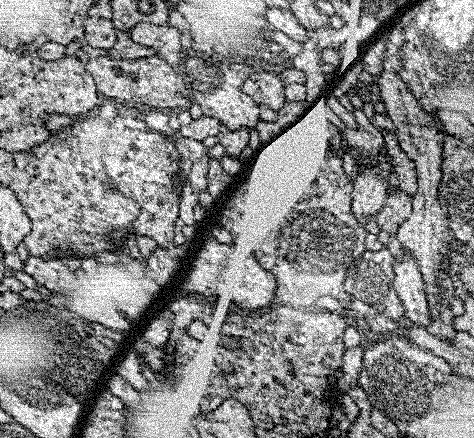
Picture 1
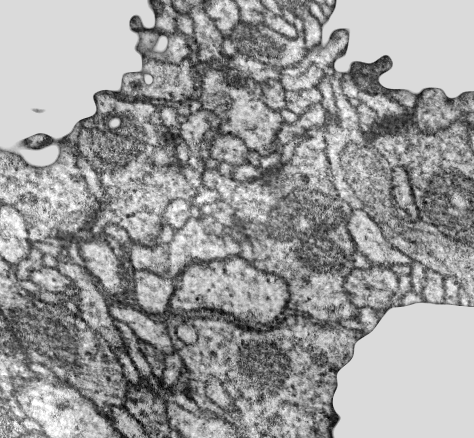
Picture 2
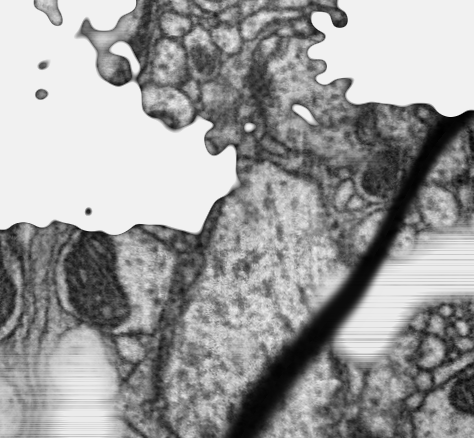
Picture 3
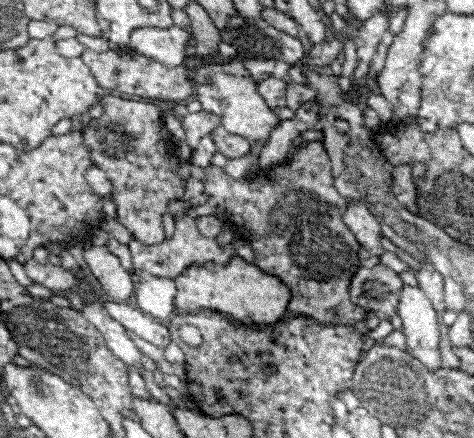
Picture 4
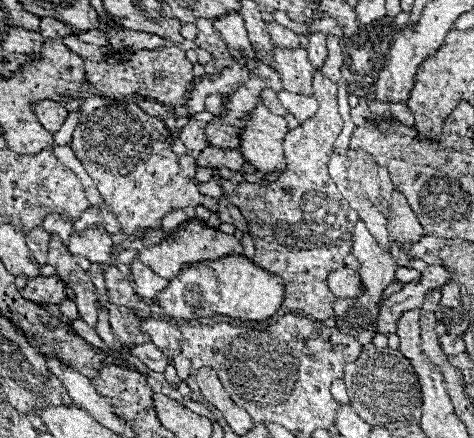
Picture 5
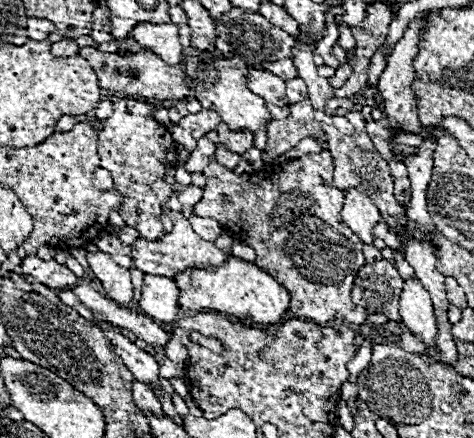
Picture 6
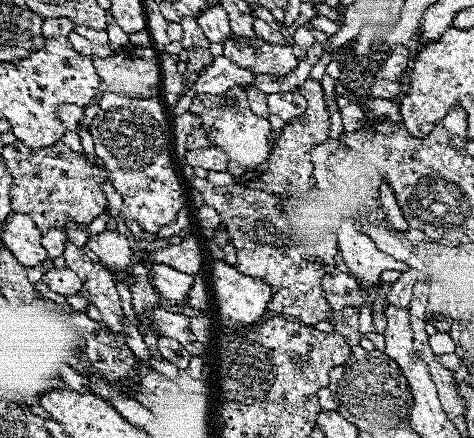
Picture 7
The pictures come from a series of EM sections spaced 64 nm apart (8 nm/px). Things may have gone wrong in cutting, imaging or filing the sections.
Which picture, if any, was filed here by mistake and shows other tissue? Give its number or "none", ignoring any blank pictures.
3

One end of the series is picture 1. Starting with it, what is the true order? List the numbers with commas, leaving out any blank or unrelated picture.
1, 6, 4, 2, 7, 5

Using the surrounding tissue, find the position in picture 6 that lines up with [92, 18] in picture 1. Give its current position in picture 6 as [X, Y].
[98, 16]

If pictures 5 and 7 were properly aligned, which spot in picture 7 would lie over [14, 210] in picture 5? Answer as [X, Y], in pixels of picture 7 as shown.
[29, 207]

